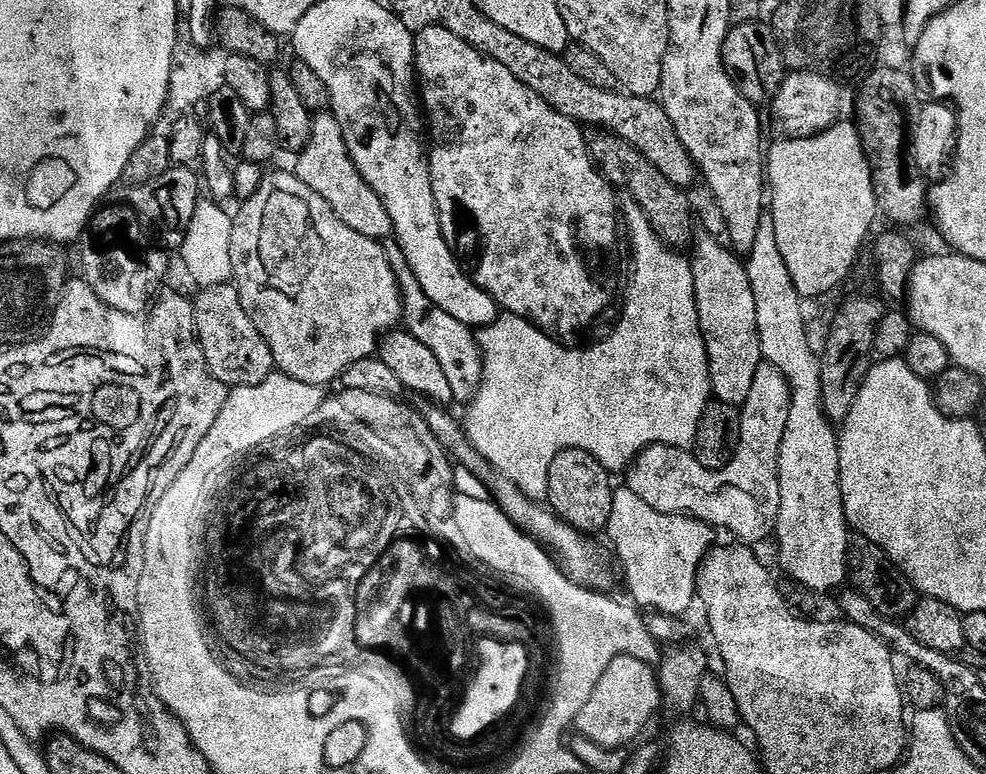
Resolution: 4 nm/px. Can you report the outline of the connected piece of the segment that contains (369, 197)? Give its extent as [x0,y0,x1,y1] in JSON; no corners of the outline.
[294,123,392,242]

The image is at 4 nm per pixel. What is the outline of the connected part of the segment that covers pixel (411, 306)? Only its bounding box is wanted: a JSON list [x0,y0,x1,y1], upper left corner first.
[402,295,483,403]

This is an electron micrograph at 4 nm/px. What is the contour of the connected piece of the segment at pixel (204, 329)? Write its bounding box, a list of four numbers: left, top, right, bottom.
[194,282,274,389]

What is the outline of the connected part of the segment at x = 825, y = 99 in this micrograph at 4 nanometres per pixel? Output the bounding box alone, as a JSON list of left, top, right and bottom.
[770,71,854,140]

